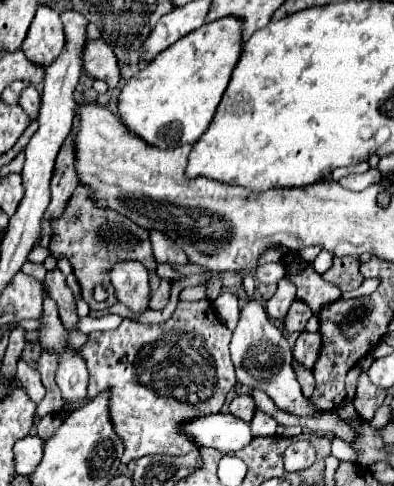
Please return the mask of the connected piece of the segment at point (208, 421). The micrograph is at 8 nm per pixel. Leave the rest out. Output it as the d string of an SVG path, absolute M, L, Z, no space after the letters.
M230 413L184 419L180 423L180 433L188 437L196 447L212 447L224 455L238 451L252 441L250 425L238 417L232 417Z

